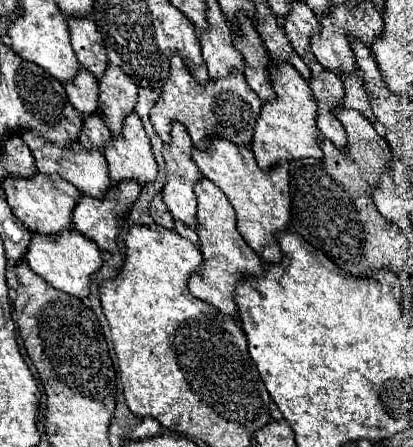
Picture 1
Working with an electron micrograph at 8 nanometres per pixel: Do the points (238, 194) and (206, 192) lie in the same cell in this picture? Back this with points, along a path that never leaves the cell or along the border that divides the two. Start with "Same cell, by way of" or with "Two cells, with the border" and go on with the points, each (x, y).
Two cells, with the border (204, 177), (217, 186), (229, 199), (231, 206), (233, 206), (236, 212), (237, 230), (239, 230), (247, 244), (262, 258), (262, 261), (267, 266)

